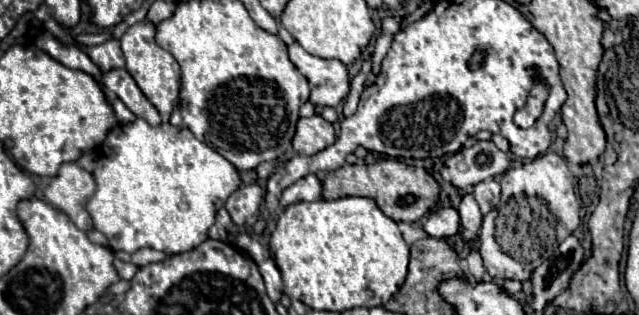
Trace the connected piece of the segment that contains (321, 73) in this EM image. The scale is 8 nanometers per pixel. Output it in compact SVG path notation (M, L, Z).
M297 42L289 48L289 60L309 80L311 102L321 106L337 106L349 92L347 66L339 60L325 60L307 54Z

